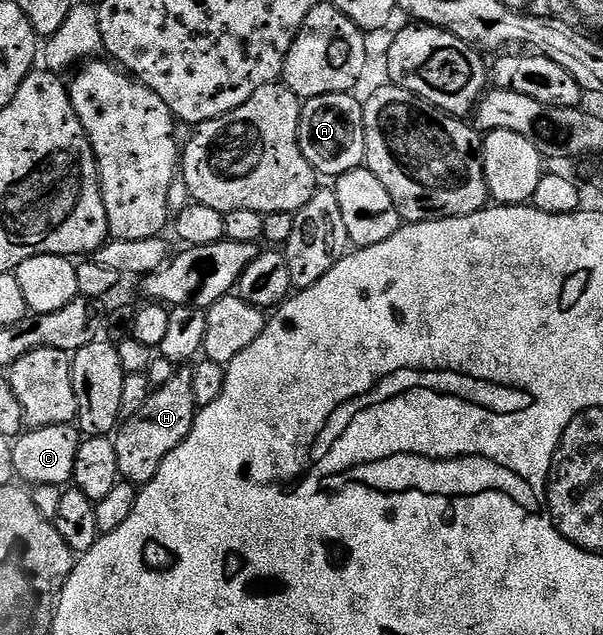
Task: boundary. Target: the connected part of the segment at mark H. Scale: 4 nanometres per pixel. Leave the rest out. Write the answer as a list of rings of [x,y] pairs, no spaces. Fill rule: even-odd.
[[[179,368],[168,383],[151,392],[148,403],[144,403],[136,417],[127,417],[121,422],[113,438],[121,480],[131,481],[139,487],[147,485],[156,475],[156,471],[160,471],[162,460],[192,431],[199,410],[192,395],[193,374],[193,368]]]

